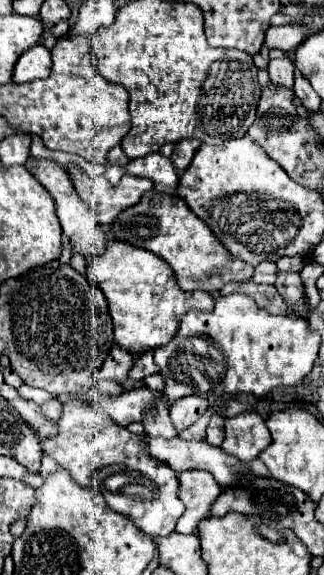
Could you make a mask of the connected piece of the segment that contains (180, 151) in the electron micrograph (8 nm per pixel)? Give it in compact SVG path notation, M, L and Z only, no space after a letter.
M181 140L175 144L173 154L171 154L171 162L179 174L183 174L183 170L191 164L191 158L195 156L199 144L201 144L199 140Z

